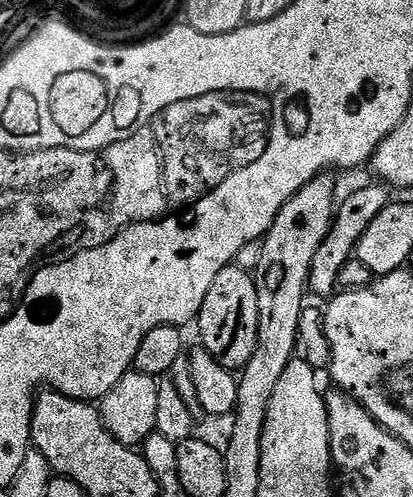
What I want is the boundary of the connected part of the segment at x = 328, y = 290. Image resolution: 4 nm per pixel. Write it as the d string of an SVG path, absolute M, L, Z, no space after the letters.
M370 181L364 187L359 187L356 191L351 191L347 196L342 196L335 212L335 219L331 222L329 233L325 241L321 241L321 249L317 249L317 257L313 257L311 262L311 278L309 287L312 292L319 295L331 297L336 294L339 287L339 274L348 261L353 258L357 245L361 237L365 234L365 229L373 225L373 217L381 213L393 201L392 188L382 181Z

